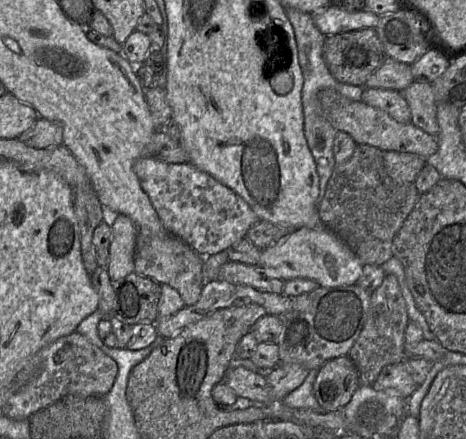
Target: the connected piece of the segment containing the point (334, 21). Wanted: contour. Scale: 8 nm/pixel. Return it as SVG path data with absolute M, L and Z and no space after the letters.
M335 6L311 13L315 26L325 35L335 35L363 28L376 28L379 16L371 11L348 12Z

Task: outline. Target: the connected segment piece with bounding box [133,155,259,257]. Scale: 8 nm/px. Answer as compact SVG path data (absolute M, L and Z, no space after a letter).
M145 155L135 161L133 170L166 232L179 238L202 257L226 250L243 239L249 228L259 221L257 215L241 196L189 162L166 163Z

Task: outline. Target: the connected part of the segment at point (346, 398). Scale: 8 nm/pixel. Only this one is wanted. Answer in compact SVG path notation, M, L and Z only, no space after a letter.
M349 356L325 362L318 370L312 392L320 407L338 410L351 400L360 385L359 374Z

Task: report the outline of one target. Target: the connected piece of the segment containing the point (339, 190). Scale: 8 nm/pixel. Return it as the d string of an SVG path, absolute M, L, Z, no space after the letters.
M357 144L352 156L342 164L336 164L327 183L325 194L318 204L321 225L345 242L363 265L381 266L393 257L393 240L413 210L420 194L415 183L399 184L387 174L383 151L367 144Z

